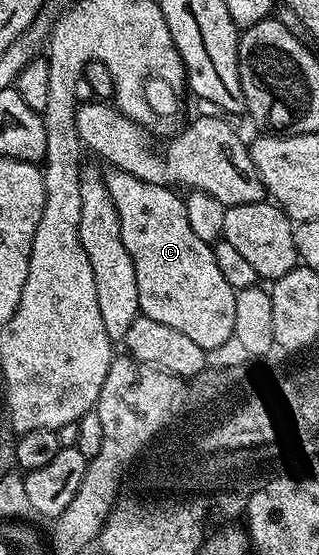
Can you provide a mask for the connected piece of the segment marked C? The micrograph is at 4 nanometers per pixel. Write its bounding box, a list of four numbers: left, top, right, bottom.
[103,168,237,352]

